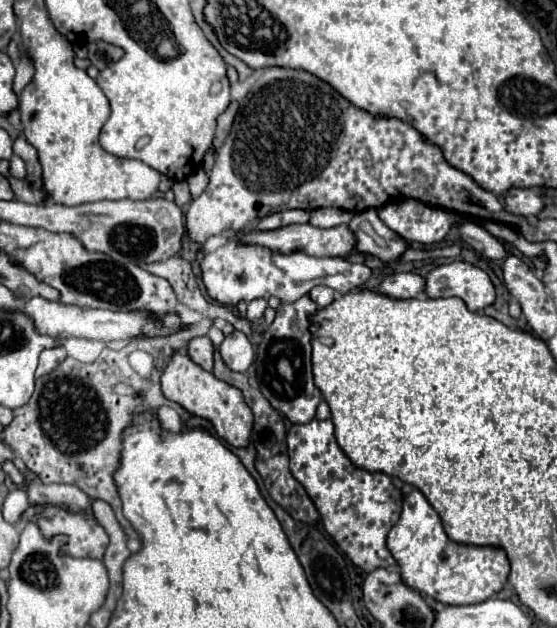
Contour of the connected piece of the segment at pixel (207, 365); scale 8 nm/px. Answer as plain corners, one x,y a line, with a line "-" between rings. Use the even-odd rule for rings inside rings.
209,336
193,338
187,344
187,356
191,356
191,360
195,360
195,364
199,364
203,370
211,370
213,368
213,344

